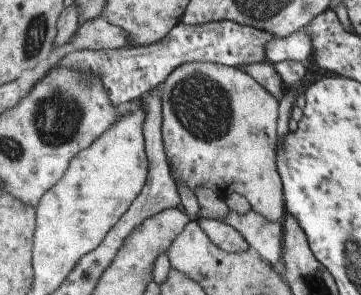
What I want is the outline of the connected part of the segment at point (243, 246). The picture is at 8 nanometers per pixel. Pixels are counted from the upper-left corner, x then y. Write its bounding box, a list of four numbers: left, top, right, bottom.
[197,217,251,253]

